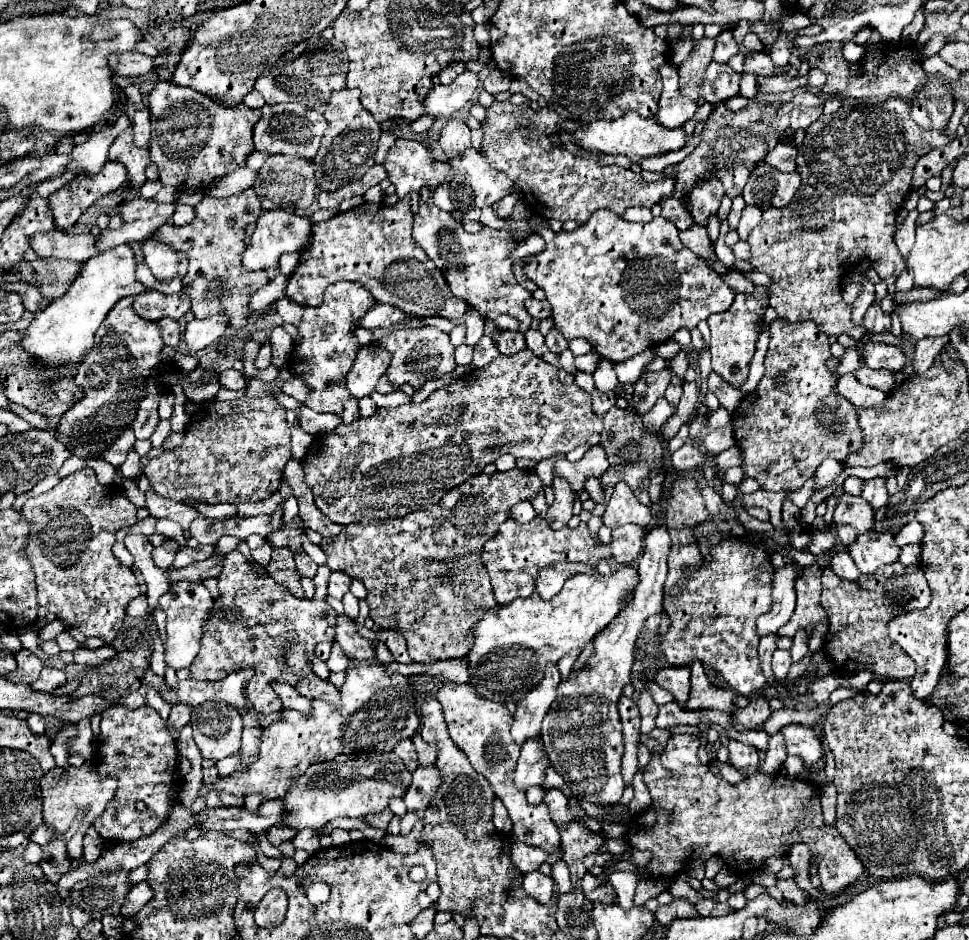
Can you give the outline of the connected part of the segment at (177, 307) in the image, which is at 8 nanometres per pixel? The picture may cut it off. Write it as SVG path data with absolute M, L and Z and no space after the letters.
M147 290L135 296L133 310L145 318L145 320L161 320L161 318L173 318L181 320L191 310L191 302L185 294L161 294L157 290Z

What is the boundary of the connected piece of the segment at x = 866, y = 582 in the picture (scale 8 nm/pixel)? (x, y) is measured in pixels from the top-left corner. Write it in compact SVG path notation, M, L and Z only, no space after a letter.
M891 564L879 572L849 582L835 576L835 572L823 568L823 594L821 604L829 614L829 630L825 638L827 658L835 664L839 674L855 674L859 670L871 670L885 678L911 678L915 674L915 662L903 648L895 646L887 636L887 620L901 608L925 608L931 600L927 580L919 566Z

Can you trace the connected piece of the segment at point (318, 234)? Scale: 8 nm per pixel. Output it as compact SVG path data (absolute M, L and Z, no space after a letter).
M409 196L397 200L395 206L363 202L353 210L335 214L327 222L315 224L311 248L303 252L297 270L289 276L287 298L299 306L319 306L329 284L349 280L361 282L377 302L393 304L405 314L459 320L467 302L451 294L443 272L431 264L411 238L411 226L413 212Z

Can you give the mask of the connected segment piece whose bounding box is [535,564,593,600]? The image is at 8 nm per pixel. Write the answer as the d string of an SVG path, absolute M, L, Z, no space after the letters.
M555 564L555 568L545 568L539 574L535 590L543 600L551 600L551 596L555 596L555 592L563 588L563 582L567 580L567 576L573 576L577 572L593 574L591 568L587 568L585 564Z

